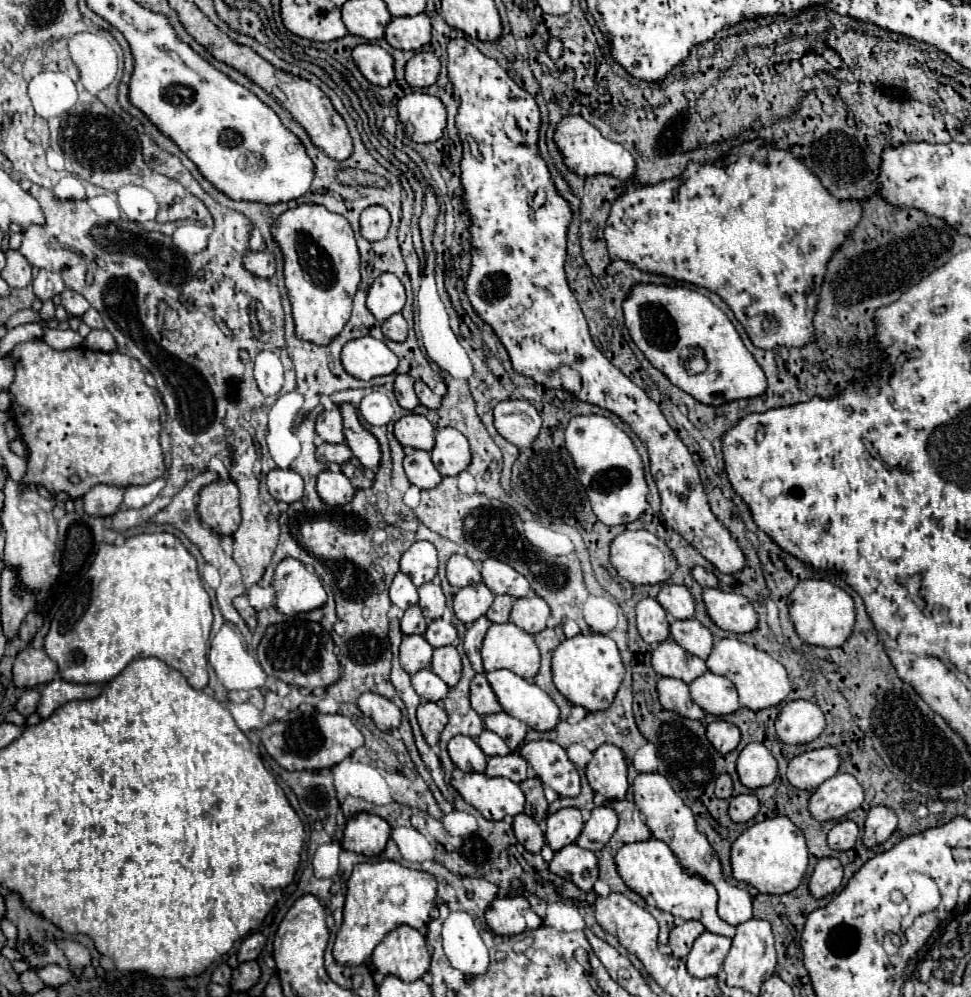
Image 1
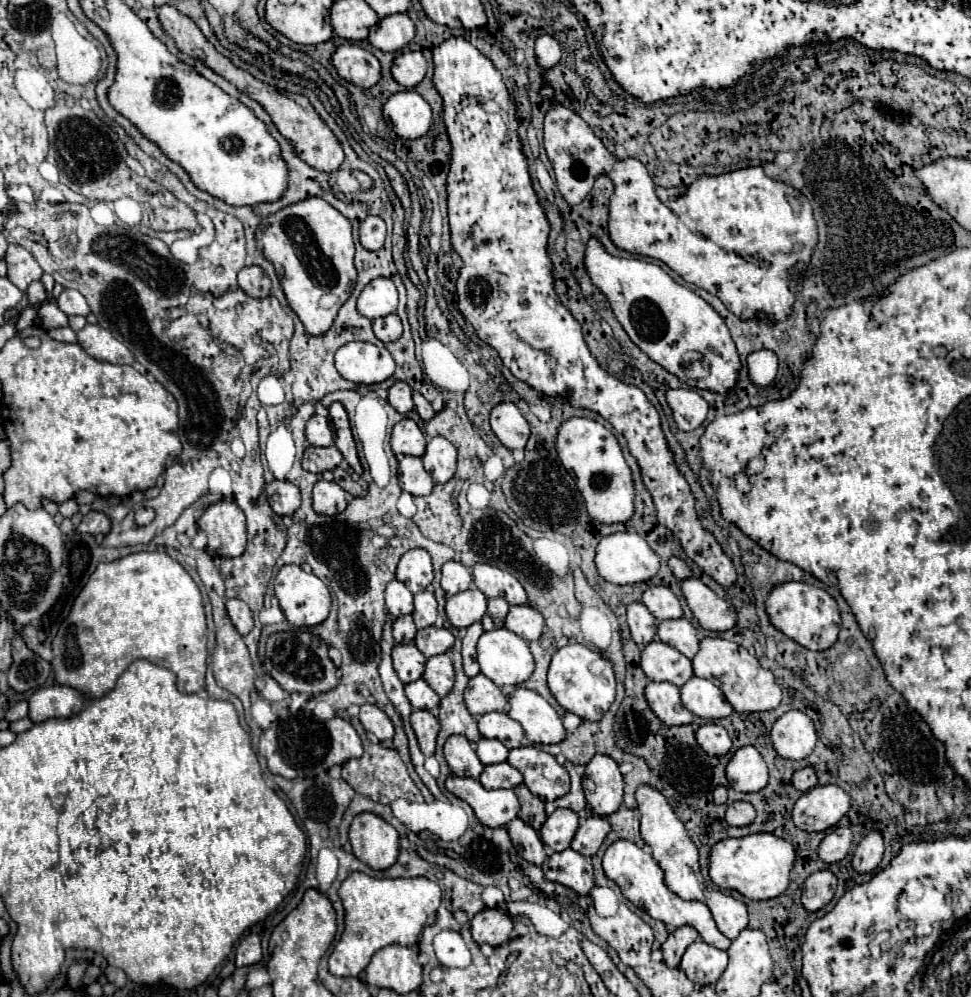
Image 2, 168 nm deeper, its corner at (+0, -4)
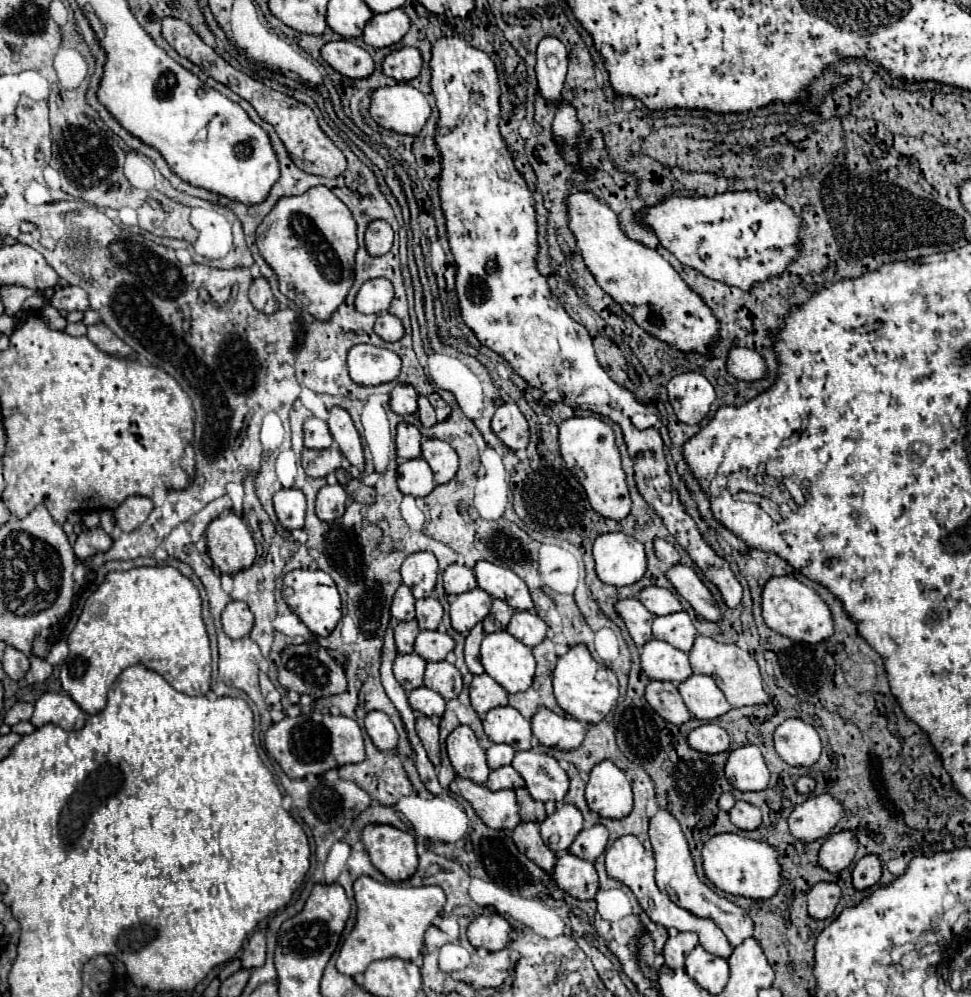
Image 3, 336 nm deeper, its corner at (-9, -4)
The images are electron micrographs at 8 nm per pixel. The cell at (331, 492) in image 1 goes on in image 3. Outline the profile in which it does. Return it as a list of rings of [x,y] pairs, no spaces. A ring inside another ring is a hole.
[[[326,485],[318,491],[318,497],[316,497],[316,515],[322,519],[322,521],[334,521],[338,517],[342,517],[344,509],[346,509],[346,501],[348,501],[348,495],[346,491],[342,489],[342,485]]]

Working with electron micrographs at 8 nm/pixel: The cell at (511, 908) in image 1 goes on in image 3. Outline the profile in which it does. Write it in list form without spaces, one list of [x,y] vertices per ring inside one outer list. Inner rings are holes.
[[[498,913],[480,915],[468,925],[468,941],[474,947],[484,947],[486,951],[500,951],[510,941],[508,939],[510,929],[512,927],[508,925],[508,921]]]

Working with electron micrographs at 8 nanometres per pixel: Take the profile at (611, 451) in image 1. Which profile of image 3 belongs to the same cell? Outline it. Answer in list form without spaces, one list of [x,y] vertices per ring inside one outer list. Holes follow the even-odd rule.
[[[572,417],[560,423],[560,455],[564,459],[566,469],[578,479],[578,483],[584,487],[586,497],[596,513],[602,517],[620,521],[630,513],[632,501],[626,487],[626,475],[620,465],[620,453],[614,443],[614,431],[610,425],[596,417]]]

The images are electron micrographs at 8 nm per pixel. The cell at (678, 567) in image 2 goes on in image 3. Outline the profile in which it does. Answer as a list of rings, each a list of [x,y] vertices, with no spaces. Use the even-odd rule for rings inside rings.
[[[654,539],[654,553],[656,553],[656,557],[660,559],[660,563],[664,567],[670,567],[670,565],[674,565],[674,563],[680,561],[680,555],[674,549],[674,545],[666,543],[664,539]]]

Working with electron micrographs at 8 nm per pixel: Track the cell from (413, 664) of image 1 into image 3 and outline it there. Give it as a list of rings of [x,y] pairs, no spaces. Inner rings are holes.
[[[416,653],[398,655],[394,661],[394,677],[406,689],[406,693],[410,693],[412,689],[418,689],[424,685],[424,679],[422,679],[424,667],[426,667],[426,661]]]

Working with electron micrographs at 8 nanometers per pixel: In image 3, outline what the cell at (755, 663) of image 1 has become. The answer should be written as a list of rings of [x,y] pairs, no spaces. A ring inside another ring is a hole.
[[[698,635],[688,657],[690,657],[692,671],[702,673],[702,675],[710,675],[732,707],[770,703],[770,695],[764,691],[764,683],[762,683],[758,663],[754,661],[754,657],[748,651],[740,649],[738,645],[724,645],[724,643],[710,639],[710,637]]]

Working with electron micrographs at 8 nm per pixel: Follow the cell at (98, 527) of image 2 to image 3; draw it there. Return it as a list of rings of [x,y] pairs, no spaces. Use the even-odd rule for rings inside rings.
[[[94,527],[94,529],[86,529],[78,535],[76,543],[74,543],[74,555],[76,559],[88,559],[94,557],[98,553],[104,553],[106,549],[110,549],[112,545],[112,537],[106,535],[102,531],[102,527]]]

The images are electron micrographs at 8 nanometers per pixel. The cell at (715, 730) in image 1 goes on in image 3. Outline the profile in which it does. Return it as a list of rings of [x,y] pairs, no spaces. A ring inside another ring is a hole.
[[[704,723],[698,729],[688,733],[688,745],[702,753],[714,755],[714,753],[722,753],[730,747],[730,737],[716,723]]]

